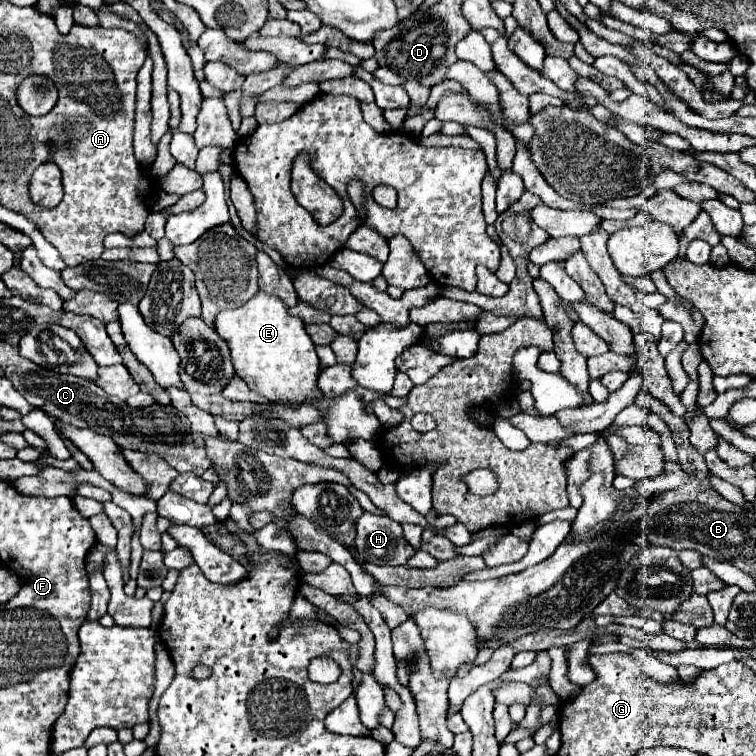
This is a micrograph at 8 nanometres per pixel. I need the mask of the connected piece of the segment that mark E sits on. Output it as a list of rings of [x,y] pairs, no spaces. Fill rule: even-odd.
[[[257,291],[247,303],[221,309],[215,317],[215,331],[227,341],[235,373],[271,403],[297,405],[321,395],[317,387],[319,359],[303,321],[289,313],[289,307],[265,291]]]

